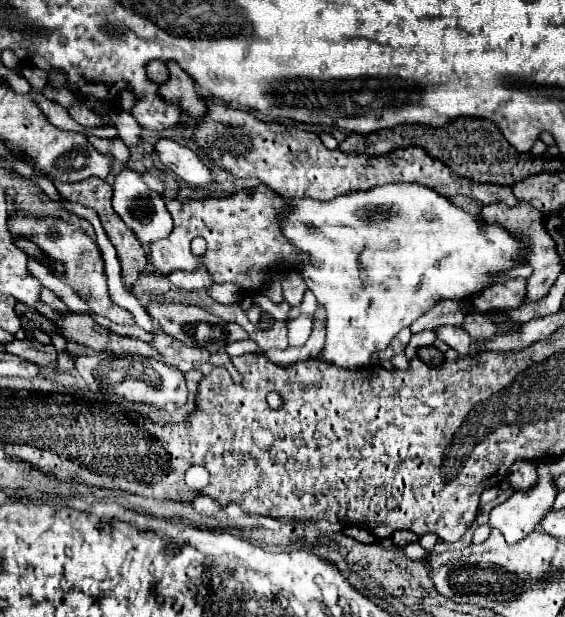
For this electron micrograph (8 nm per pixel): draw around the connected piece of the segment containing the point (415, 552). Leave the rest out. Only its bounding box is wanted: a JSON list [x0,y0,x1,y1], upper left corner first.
[400,542,428,560]

